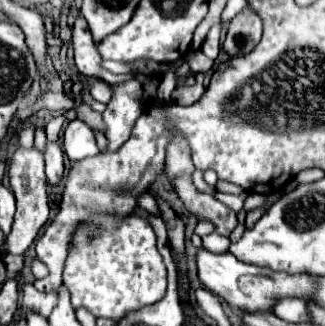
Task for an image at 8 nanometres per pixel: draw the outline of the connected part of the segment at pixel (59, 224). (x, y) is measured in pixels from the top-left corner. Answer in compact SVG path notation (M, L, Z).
M146 108L144 114L136 120L132 136L118 148L116 152L104 152L80 162L72 164L72 170L64 184L60 212L54 222L48 226L46 234L36 242L36 256L50 270L46 278L34 282L34 286L42 292L56 290L62 284L64 260L70 248L70 240L78 224L84 224L92 214L110 214L110 216L126 216L136 208L136 196L146 192L154 178L162 172L164 160L156 160L156 130L164 128L164 110L162 108Z

